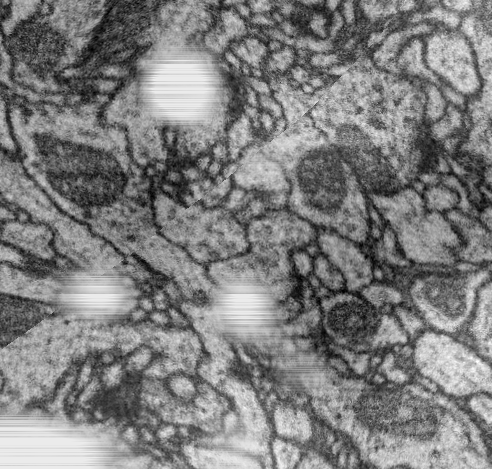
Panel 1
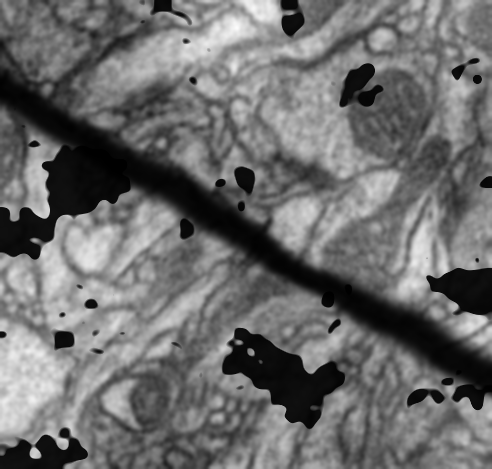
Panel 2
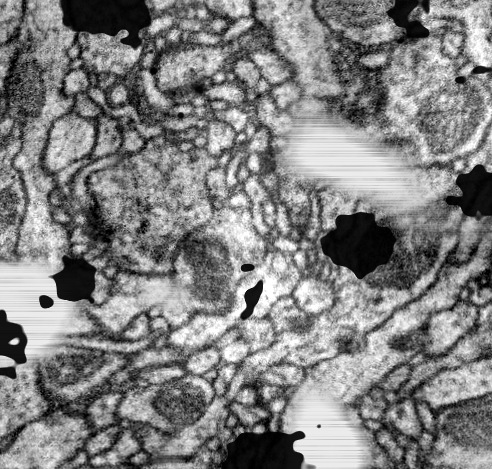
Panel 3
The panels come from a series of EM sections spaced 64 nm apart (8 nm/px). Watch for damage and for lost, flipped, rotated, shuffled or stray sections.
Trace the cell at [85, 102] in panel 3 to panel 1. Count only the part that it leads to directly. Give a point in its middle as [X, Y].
[386, 55]

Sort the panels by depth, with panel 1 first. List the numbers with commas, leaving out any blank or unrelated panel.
1, 3, 2

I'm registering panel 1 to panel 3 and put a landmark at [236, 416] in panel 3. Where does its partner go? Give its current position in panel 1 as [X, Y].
[293, 334]

